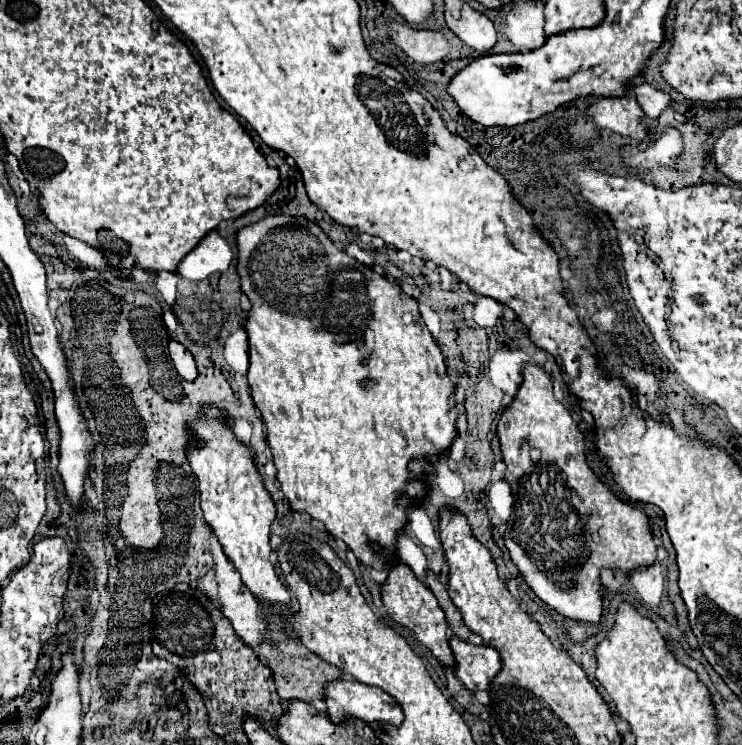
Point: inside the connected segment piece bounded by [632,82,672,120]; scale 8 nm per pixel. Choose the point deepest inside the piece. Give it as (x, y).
(653, 101)

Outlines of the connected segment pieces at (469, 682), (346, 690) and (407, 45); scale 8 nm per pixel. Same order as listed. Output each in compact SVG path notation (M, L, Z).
M456 636L450 638L450 648L452 648L452 654L454 654L454 676L472 692L478 692L478 690L486 690L488 688L488 682L498 674L500 670L500 656L494 648L490 646L472 646L470 642L464 642Z
M338 678L332 680L324 686L324 704L328 710L328 718L332 722L342 722L344 718L360 718L364 722L392 722L392 724L400 724L402 722L402 710L396 704L396 700L386 694L384 690L380 690L378 686L368 686L356 680L346 680L346 678Z
M390 22L388 34L412 60L422 64L442 60L450 50L450 44L446 42L442 32L414 30L408 24Z

